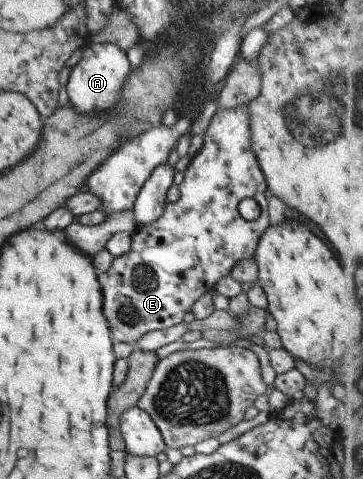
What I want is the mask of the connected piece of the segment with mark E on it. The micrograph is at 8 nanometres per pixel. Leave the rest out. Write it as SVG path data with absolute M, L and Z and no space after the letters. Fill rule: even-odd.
M242 105L232 109L219 109L210 118L209 124L204 131L203 143L201 148L191 157L189 165L182 172L183 180L178 185L179 197L174 203L165 203L162 213L153 219L148 225L135 228L130 236L129 250L121 256L114 257L111 266L105 272L97 274L100 291L103 302L103 316L109 325L110 337L113 343L126 342L127 344L135 344L145 333L166 329L167 327L181 323L183 316L192 310L192 304L205 292L213 292L213 287L217 280L221 280L223 276L227 276L233 265L240 260L251 258L261 236L261 233L270 225L268 223L268 202L265 199L266 182L258 167L255 155L250 148L250 132L248 127L248 106ZM242 198L253 198L260 208L259 216L253 221L244 220L237 213L237 204Z

